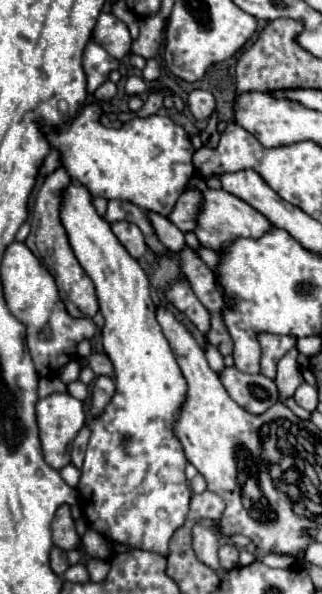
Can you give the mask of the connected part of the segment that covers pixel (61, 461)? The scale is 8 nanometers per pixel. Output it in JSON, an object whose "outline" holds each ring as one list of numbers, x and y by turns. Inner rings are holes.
{"outline":[[56,392,50,394,36,404,36,418,38,418,38,428,40,428,40,442,42,442,42,452,44,460,50,468,60,470,66,464,70,464,70,444,84,426,84,406,80,400,70,396,68,392]]}

